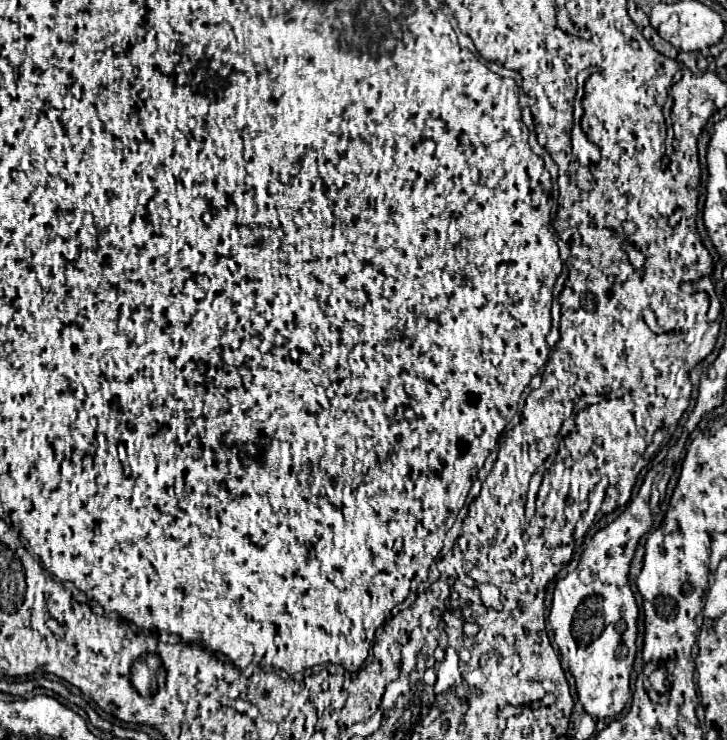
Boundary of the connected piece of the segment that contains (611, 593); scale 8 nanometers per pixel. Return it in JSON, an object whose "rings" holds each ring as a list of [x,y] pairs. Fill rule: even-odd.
{"rings":[[[644,491],[644,509],[628,509],[608,527],[598,531],[586,545],[578,567],[556,583],[550,625],[560,647],[562,659],[568,661],[576,679],[578,699],[586,713],[596,721],[618,715],[630,697],[630,671],[636,657],[638,605],[628,583],[628,569],[636,545],[652,527],[654,513]],[[592,595],[602,599],[590,599]]]}

